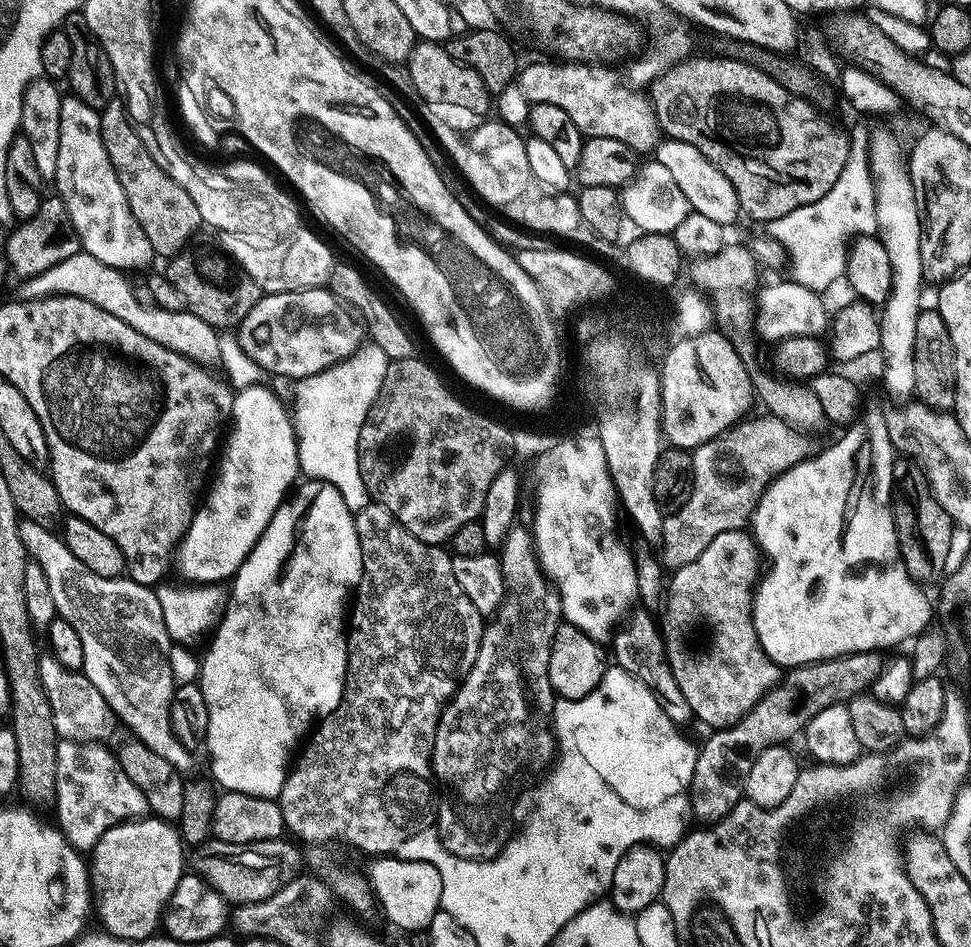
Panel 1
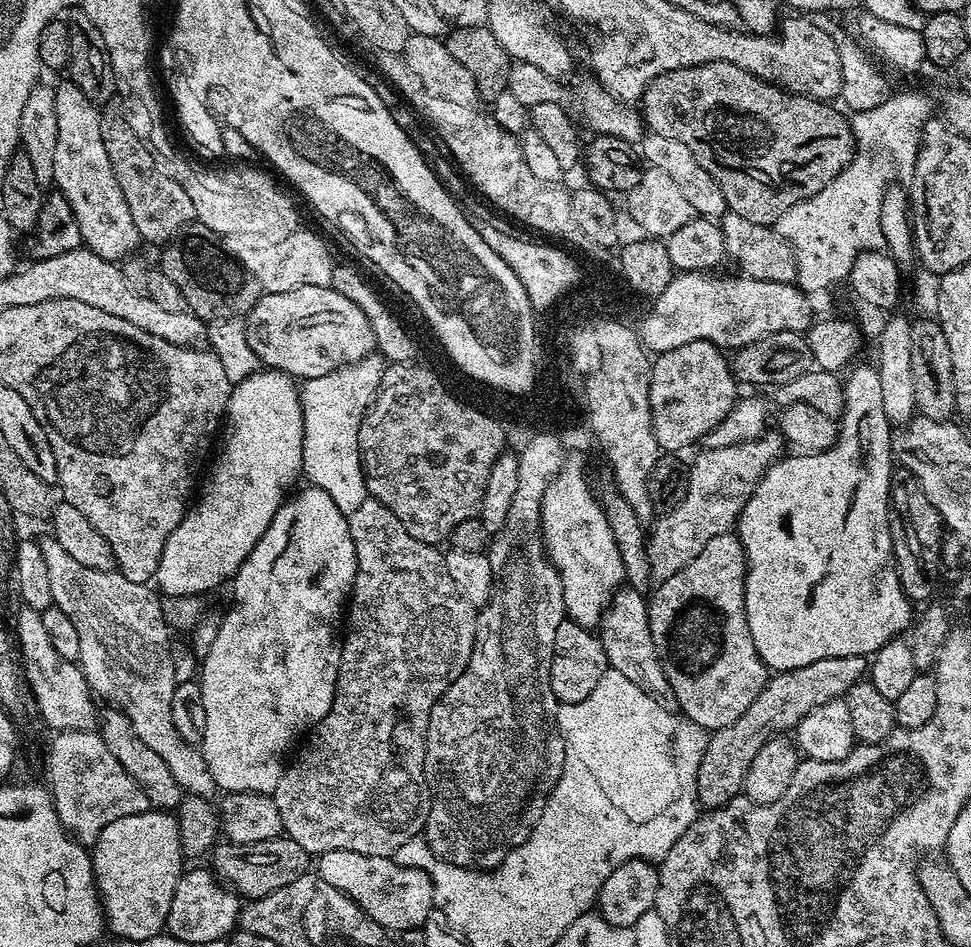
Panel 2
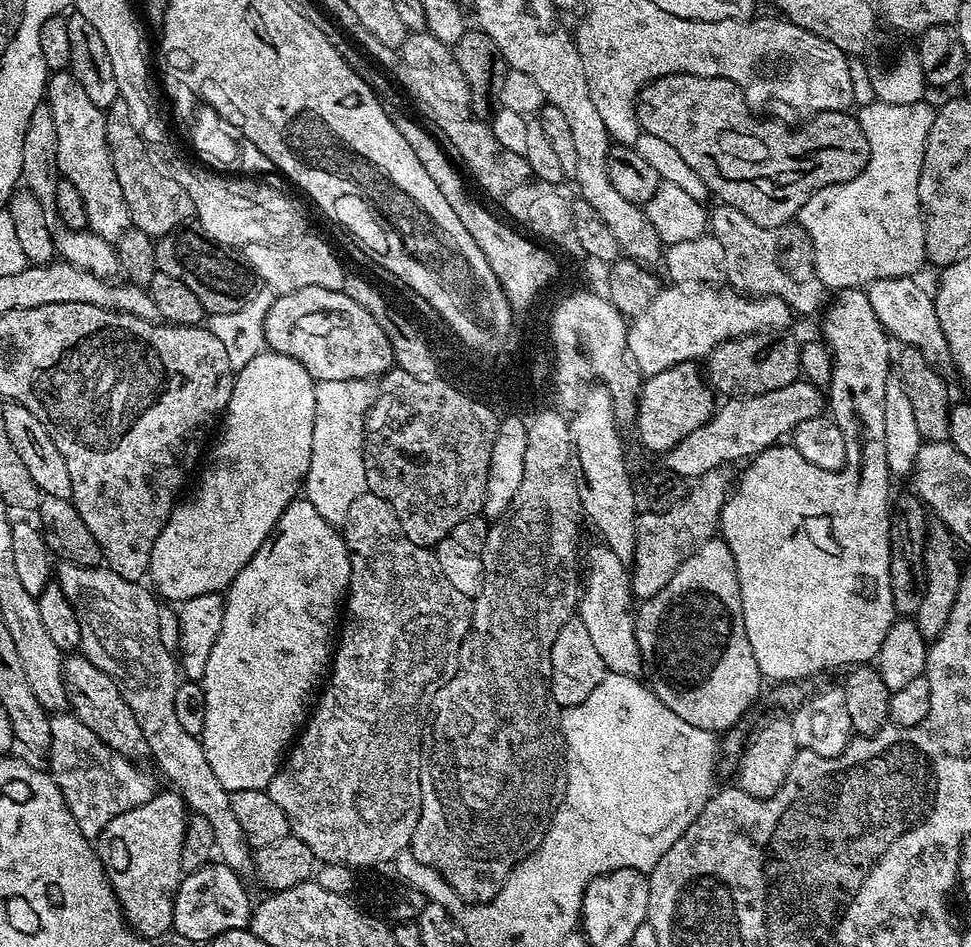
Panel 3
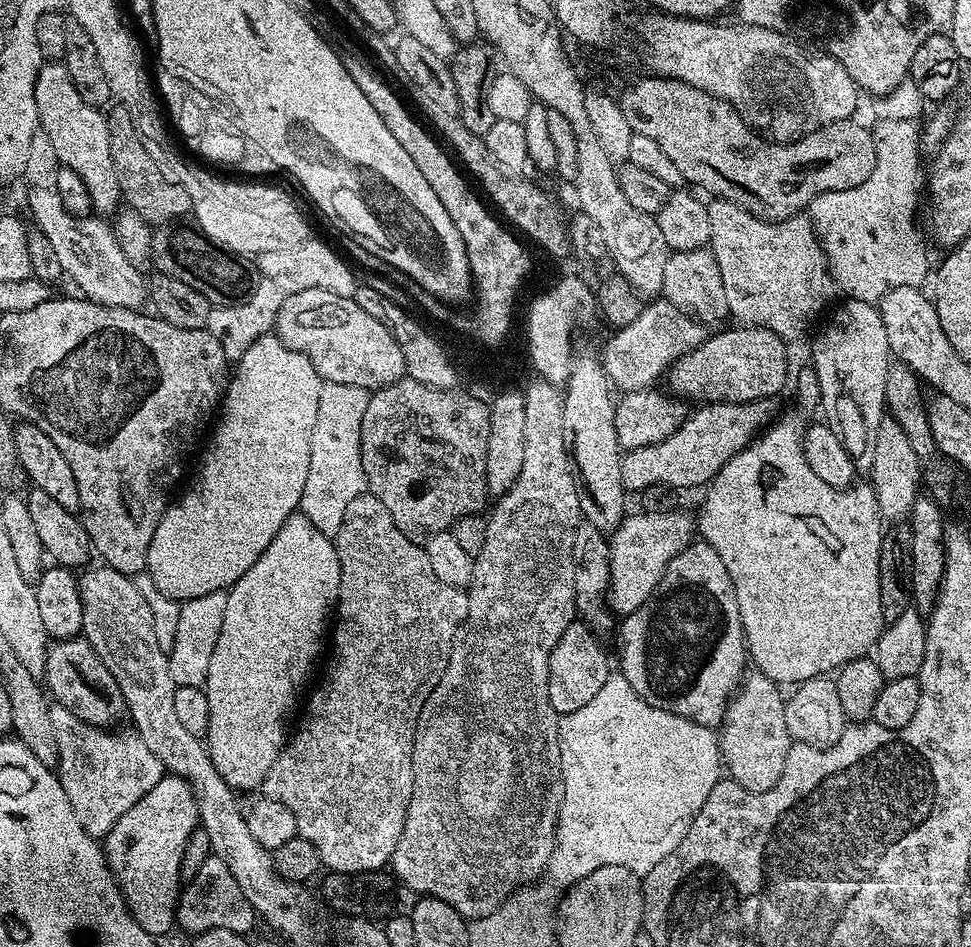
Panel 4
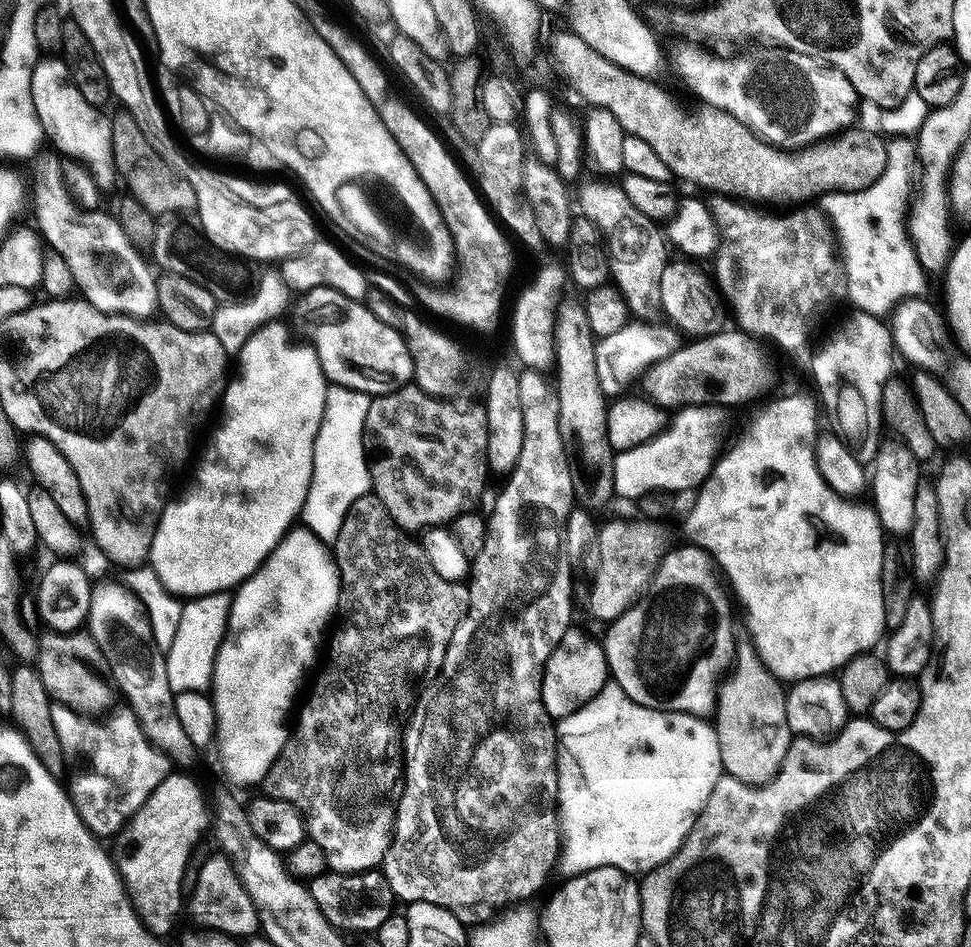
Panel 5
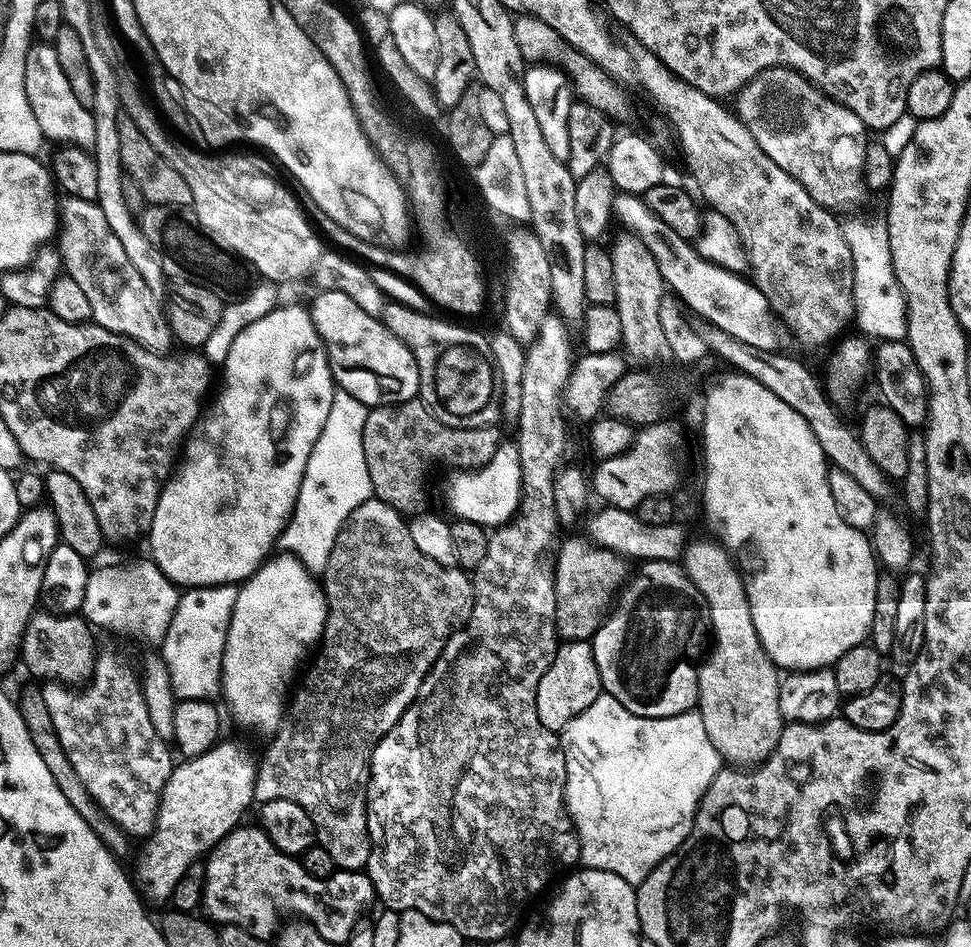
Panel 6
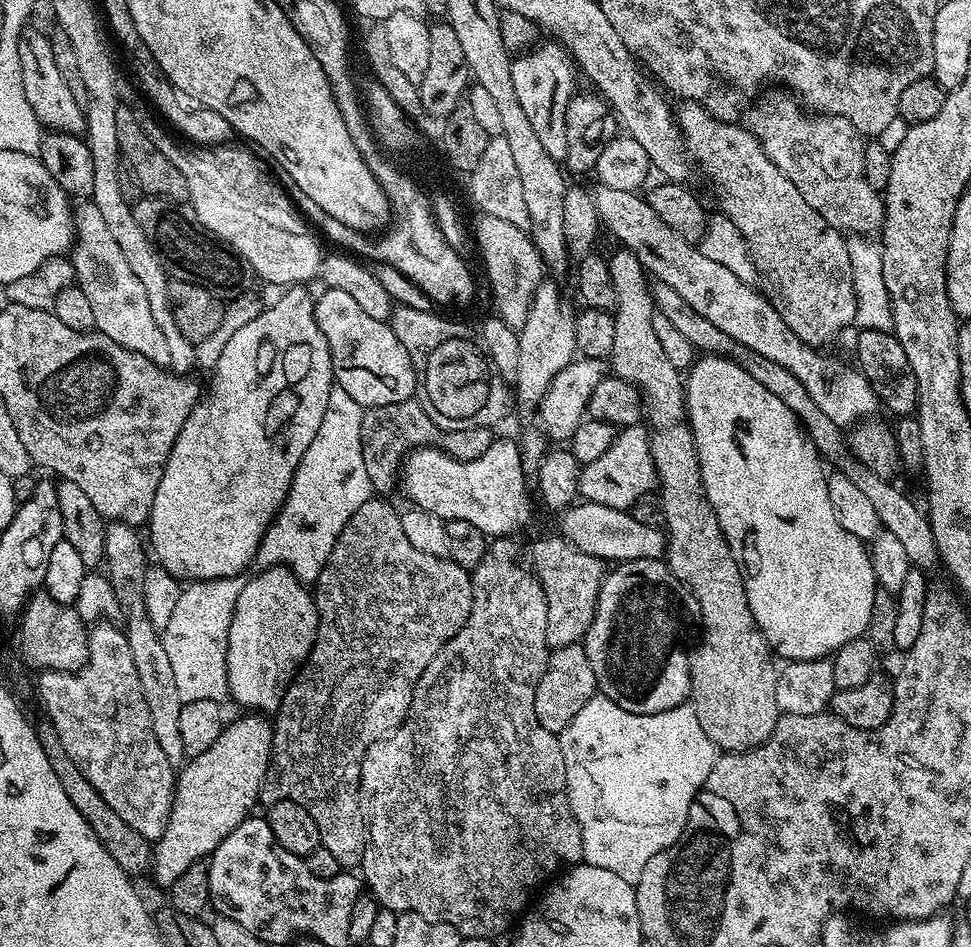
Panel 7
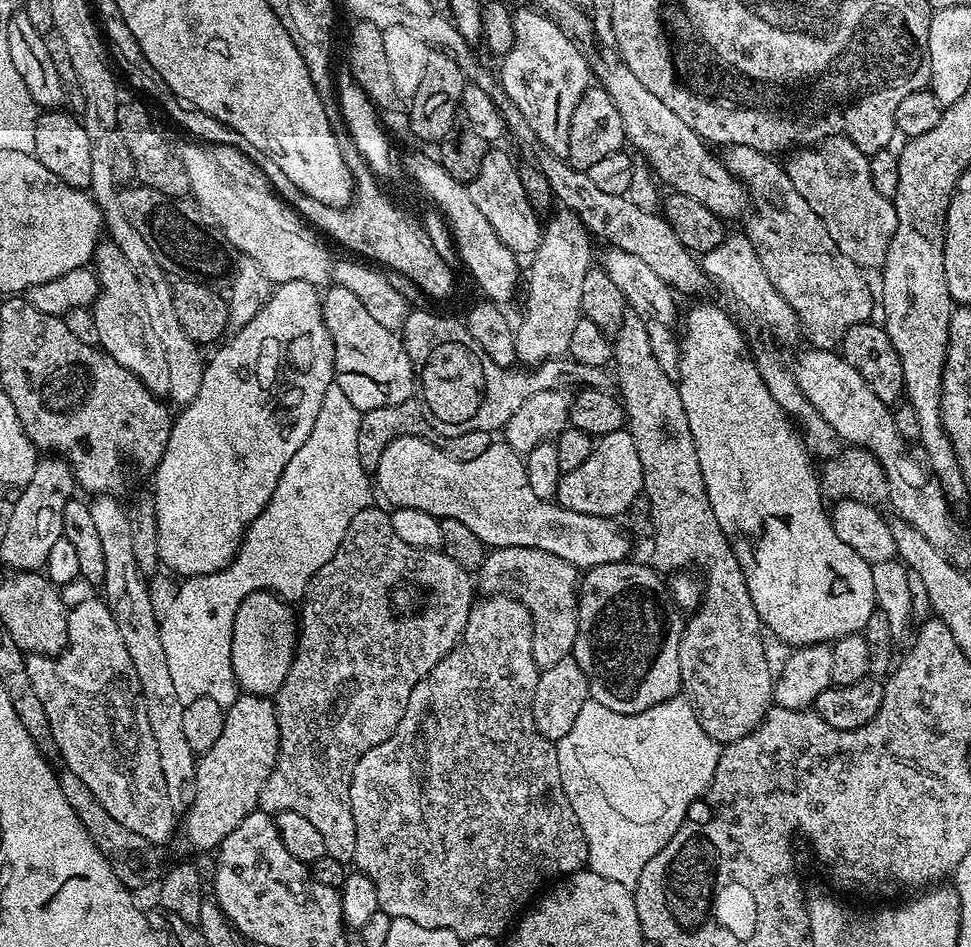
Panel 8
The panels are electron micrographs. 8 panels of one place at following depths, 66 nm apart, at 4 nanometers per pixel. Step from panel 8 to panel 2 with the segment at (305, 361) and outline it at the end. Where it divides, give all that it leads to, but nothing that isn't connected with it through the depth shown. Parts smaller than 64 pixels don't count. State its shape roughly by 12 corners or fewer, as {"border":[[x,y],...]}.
{"border":[[257,370],[154,580],[167,597],[231,581],[301,479],[304,412]]}

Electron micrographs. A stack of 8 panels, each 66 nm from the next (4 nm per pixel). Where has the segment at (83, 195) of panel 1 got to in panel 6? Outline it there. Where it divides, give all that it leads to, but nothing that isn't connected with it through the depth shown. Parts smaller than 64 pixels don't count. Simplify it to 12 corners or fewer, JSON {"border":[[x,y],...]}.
{"border":[[55,47],[24,53],[24,97],[44,140],[94,146],[92,109],[62,74]]}

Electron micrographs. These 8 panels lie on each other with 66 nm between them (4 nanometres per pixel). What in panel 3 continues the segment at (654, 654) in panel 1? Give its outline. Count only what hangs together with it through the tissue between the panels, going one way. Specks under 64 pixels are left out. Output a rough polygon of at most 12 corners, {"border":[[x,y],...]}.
{"border":[[585,558],[578,618],[607,671],[639,677],[629,569]]}

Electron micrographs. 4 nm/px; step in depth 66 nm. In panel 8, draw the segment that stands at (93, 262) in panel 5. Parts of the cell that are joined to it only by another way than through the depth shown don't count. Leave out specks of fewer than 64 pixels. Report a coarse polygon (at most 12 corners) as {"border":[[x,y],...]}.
{"border":[[96,245],[99,347],[157,397],[170,373],[138,278]]}

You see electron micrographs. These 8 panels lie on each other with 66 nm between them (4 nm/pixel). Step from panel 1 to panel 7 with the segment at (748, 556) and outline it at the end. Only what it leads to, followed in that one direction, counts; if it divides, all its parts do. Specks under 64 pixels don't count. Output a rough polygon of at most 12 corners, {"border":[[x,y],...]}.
{"border":[[663,559],[600,584],[582,647],[599,695],[630,714],[681,707],[664,664],[693,603]]}

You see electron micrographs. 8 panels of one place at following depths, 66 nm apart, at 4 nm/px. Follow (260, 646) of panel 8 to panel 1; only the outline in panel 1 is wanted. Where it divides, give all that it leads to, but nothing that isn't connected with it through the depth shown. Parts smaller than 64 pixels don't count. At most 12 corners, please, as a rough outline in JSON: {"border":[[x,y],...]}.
{"border":[[311,478],[231,577],[211,779],[279,797],[342,703],[354,513]]}

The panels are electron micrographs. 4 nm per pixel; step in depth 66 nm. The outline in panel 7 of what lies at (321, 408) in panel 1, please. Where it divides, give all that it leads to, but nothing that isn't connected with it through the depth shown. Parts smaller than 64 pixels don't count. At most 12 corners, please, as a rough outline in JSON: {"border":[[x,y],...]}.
{"border":[[333,386],[256,560],[315,582],[373,499],[365,409]]}

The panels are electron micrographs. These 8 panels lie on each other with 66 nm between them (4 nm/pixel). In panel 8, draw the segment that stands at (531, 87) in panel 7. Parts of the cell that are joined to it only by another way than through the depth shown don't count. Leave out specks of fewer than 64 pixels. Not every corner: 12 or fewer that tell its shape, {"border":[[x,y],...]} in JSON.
{"border":[[515,9],[500,85],[541,145],[570,152],[590,87],[584,48]]}

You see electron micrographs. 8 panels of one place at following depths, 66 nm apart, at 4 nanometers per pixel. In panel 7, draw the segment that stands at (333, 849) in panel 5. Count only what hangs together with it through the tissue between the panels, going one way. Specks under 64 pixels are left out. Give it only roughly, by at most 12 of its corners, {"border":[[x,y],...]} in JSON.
{"border":[[362,502],[314,582],[259,803],[352,870],[360,771],[466,626],[469,569]]}

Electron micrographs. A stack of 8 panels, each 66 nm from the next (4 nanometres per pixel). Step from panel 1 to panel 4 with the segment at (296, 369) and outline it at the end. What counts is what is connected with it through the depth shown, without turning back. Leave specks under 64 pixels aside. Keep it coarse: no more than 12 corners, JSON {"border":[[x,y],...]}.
{"border":[[285,295],[274,335],[321,381],[405,379],[399,343],[355,299]]}

